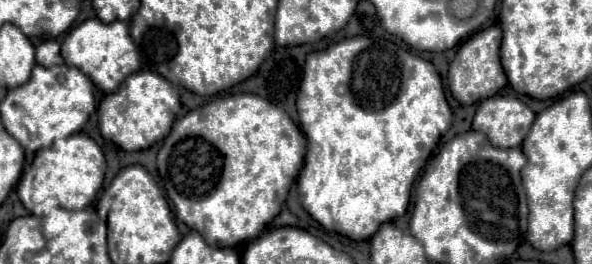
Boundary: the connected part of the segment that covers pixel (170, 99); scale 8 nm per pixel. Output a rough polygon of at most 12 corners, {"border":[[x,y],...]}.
{"border":[[139,71],[99,103],[101,135],[141,151],[169,135],[179,93]]}

